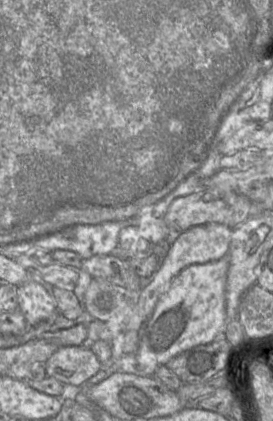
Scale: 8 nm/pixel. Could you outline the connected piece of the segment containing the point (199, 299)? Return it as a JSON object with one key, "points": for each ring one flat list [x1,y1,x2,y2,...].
{"points":[[228,253,214,262,193,264,174,279,169,290,158,300,135,353,139,376,153,376,160,365,166,365,176,355,195,346,208,344,224,333,229,263]]}

